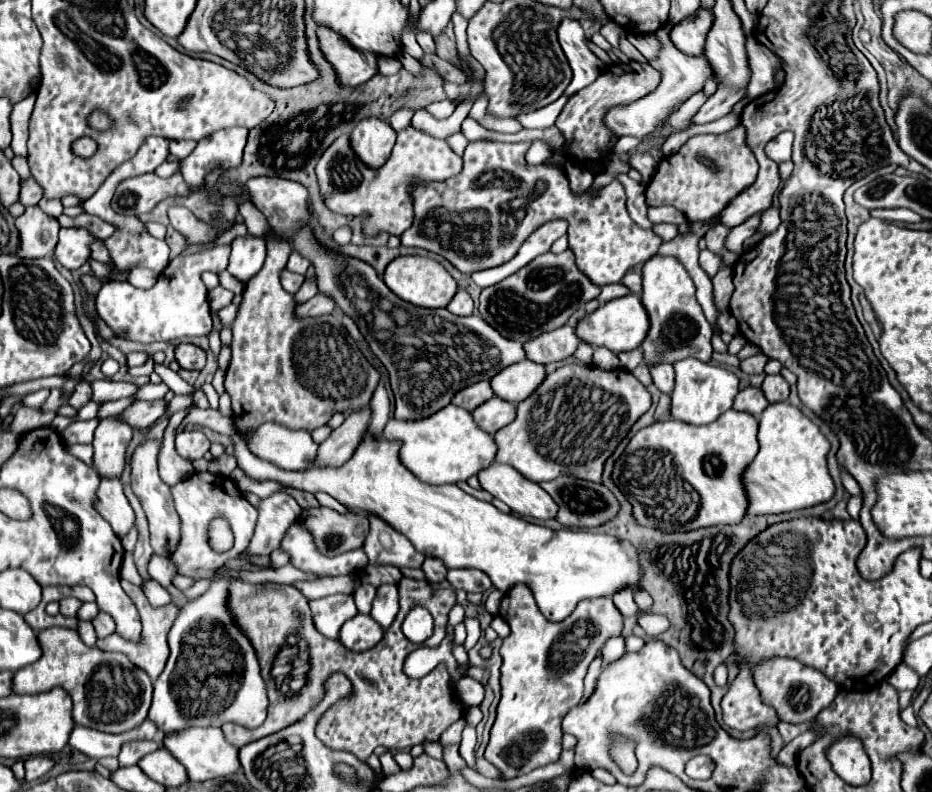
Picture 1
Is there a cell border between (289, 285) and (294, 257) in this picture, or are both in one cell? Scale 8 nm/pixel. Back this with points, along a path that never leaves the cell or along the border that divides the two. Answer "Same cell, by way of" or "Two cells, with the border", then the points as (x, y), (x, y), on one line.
Two cells, with the border (286, 269), (290, 270), (291, 272), (296, 272), (297, 274), (305, 275)

